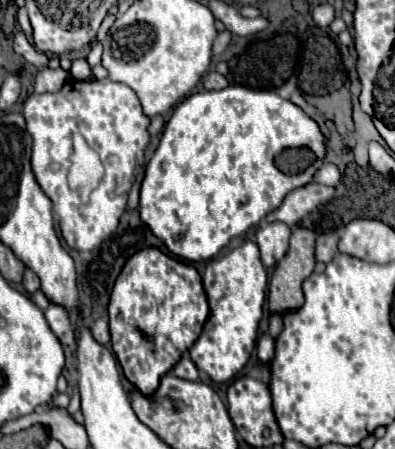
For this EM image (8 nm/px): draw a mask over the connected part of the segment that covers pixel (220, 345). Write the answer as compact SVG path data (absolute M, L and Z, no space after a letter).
M246 241L242 247L232 249L228 255L212 259L202 279L212 313L208 323L204 325L202 335L196 339L196 343L190 347L188 353L200 371L204 371L212 381L224 383L246 365L246 361L254 351L258 337L258 323L266 299L268 275L260 261L256 243Z

